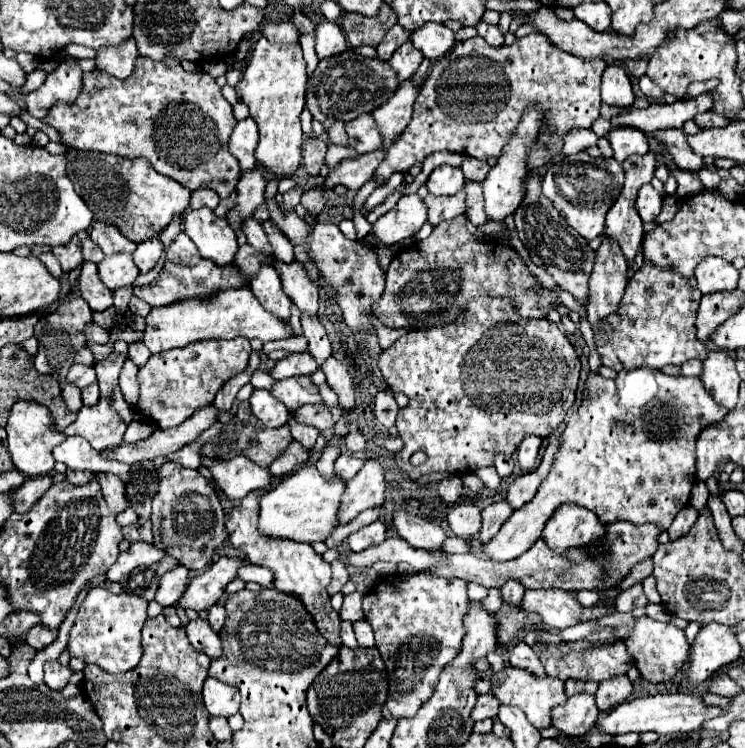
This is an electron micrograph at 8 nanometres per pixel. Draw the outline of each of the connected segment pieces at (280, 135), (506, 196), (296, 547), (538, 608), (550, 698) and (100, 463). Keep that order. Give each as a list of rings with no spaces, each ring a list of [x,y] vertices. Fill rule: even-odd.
[[[264,36],[256,42],[244,76],[236,86],[240,100],[248,106],[250,116],[258,124],[260,140],[254,150],[256,164],[274,178],[292,176],[302,160],[302,128],[300,112],[304,110],[306,62],[298,44],[270,44]]]
[[[530,106],[518,126],[516,136],[510,140],[510,144],[504,148],[504,154],[498,158],[498,164],[494,168],[490,168],[486,180],[482,182],[484,188],[484,212],[488,216],[488,220],[494,222],[504,222],[506,216],[514,214],[516,208],[522,202],[522,182],[526,180],[526,144],[532,142],[538,136],[538,116],[540,112],[536,110],[536,106]]]
[[[264,490],[250,492],[242,500],[242,506],[234,508],[232,514],[226,518],[228,540],[232,542],[234,548],[244,552],[244,556],[252,564],[274,570],[272,588],[276,588],[278,592],[292,594],[292,596],[300,598],[304,608],[308,610],[308,614],[312,614],[312,620],[316,622],[316,628],[328,640],[328,644],[342,646],[342,640],[340,640],[340,616],[330,606],[330,596],[326,592],[326,586],[328,586],[330,574],[332,574],[330,564],[324,562],[322,556],[310,544],[300,544],[300,542],[292,542],[292,540],[274,540],[274,538],[266,538],[266,536],[262,536],[258,532],[258,500],[260,500],[262,494],[264,494]],[[324,594],[326,594],[326,604],[318,604],[316,598],[322,598]]]
[[[558,588],[526,590],[520,608],[540,614],[544,624],[558,630],[578,624],[582,612],[582,606],[576,602],[574,594]]]
[[[504,668],[500,674],[494,674],[490,678],[492,684],[492,694],[500,700],[500,704],[508,704],[508,706],[518,706],[526,718],[530,720],[530,724],[538,730],[548,728],[550,726],[550,710],[558,704],[566,702],[566,692],[564,692],[564,682],[560,678],[534,678],[530,672],[520,670],[520,668]]]
[[[68,436],[60,446],[54,448],[56,462],[66,464],[70,470],[88,470],[88,472],[112,472],[124,483],[131,480],[131,467],[122,462],[112,462],[100,456],[88,440],[80,436]]]

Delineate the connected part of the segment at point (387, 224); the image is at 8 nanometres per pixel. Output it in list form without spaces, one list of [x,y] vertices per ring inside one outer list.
[[[418,194],[402,196],[392,210],[388,210],[384,216],[380,216],[380,220],[372,224],[372,232],[376,238],[372,250],[412,238],[426,222],[426,216],[428,210]]]

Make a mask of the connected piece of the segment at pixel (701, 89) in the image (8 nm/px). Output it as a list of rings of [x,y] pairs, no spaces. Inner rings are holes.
[[[708,80],[708,82],[694,82],[692,86],[688,86],[688,98],[694,98],[694,96],[700,96],[708,90],[714,90],[716,88],[716,80]]]

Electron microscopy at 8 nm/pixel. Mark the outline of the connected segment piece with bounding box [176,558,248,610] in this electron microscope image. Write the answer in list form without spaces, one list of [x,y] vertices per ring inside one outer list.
[[[220,558],[216,560],[206,572],[194,576],[188,584],[188,590],[176,604],[176,608],[182,610],[208,610],[218,602],[218,598],[224,594],[224,588],[228,582],[236,578],[236,570],[248,564],[248,560],[238,560],[238,558]]]

